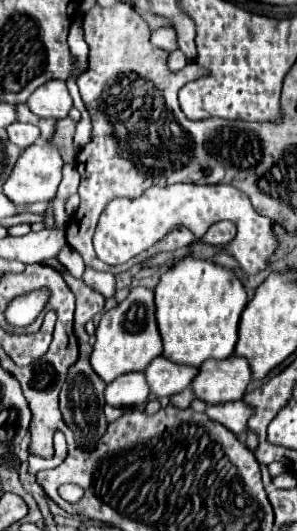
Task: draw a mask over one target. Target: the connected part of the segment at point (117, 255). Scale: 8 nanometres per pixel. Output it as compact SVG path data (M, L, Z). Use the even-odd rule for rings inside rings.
M179 183L179 185L169 185L169 187L153 187L149 189L141 199L117 199L117 201L111 201L107 207L105 207L105 213L101 215L99 219L99 225L97 225L97 231L95 231L95 237L93 237L93 245L95 245L95 253L97 257L107 263L107 265L121 265L129 259L133 259L135 255L139 255L141 251L149 249L153 243L157 243L161 239L161 235L165 235L169 229L173 229L175 225L185 225L197 239L201 239L207 229L221 221L221 219L229 219L235 223L237 227L237 235L231 243L223 245L221 249L225 249L231 257L235 257L235 261L239 263L241 271L249 277L249 275L255 275L259 271L263 271L269 263L269 257L275 253L275 249L279 247L279 241L275 237L275 231L273 231L273 221L265 215L259 215L253 207L251 207L251 201L249 197L245 197L245 193L241 193L239 189L235 187L229 187L229 185L195 185L195 183Z

